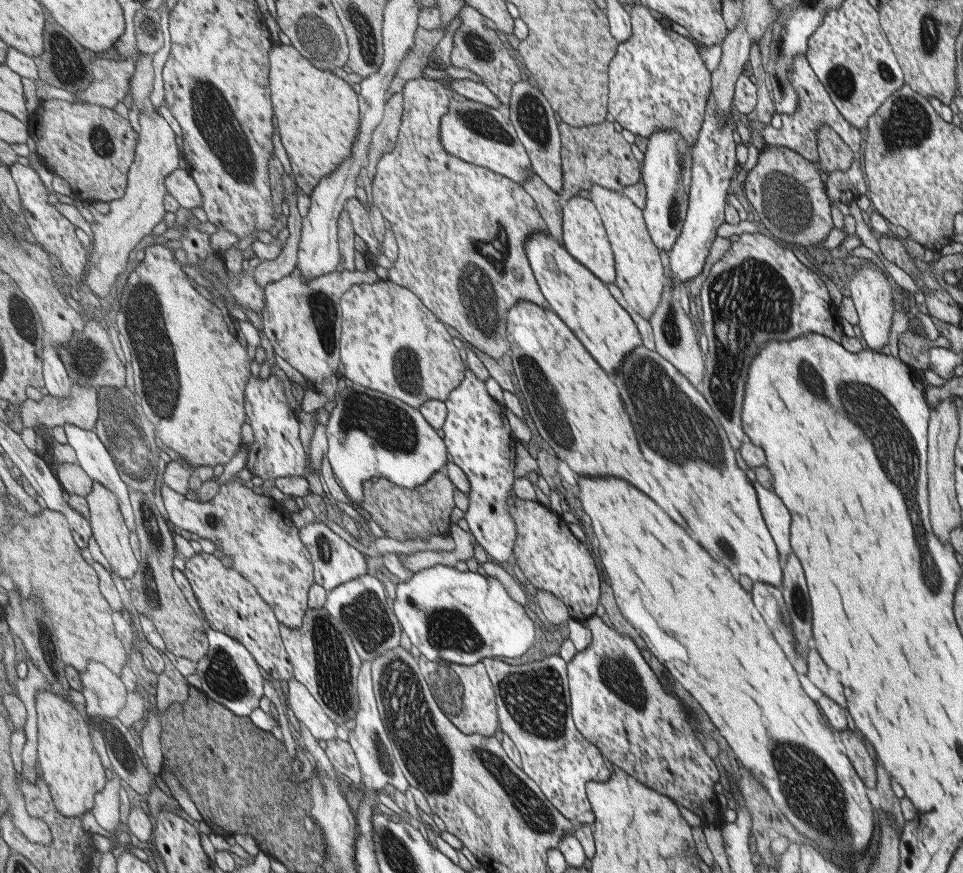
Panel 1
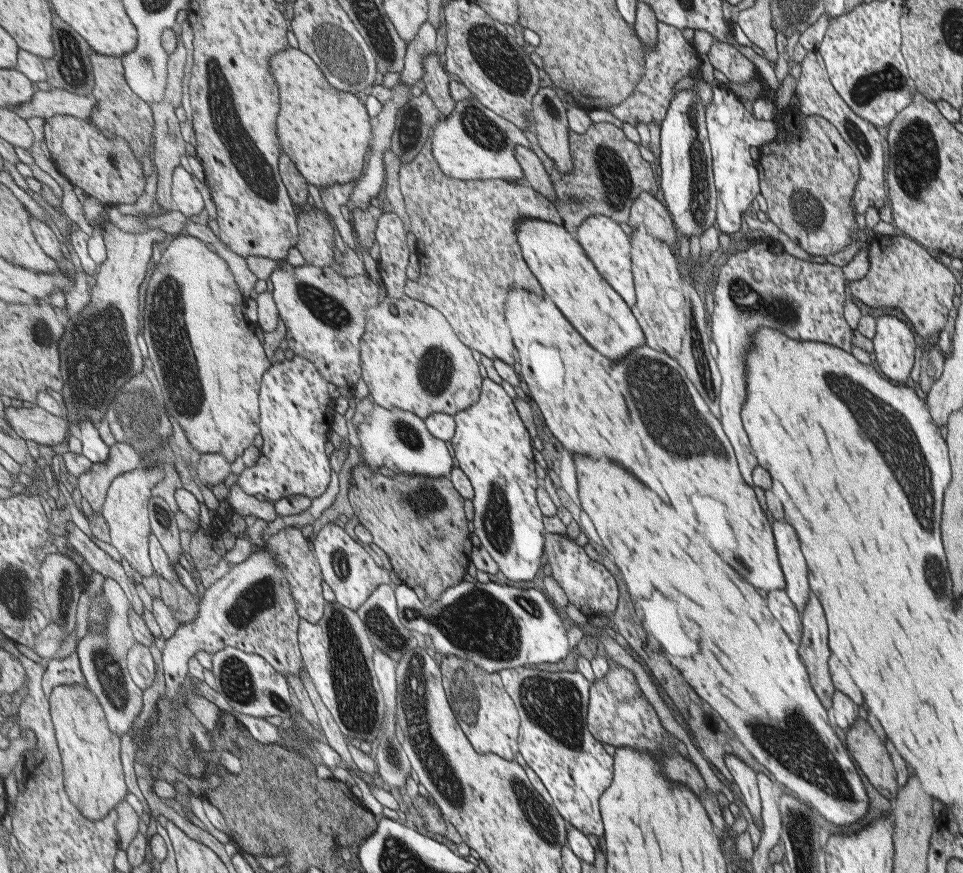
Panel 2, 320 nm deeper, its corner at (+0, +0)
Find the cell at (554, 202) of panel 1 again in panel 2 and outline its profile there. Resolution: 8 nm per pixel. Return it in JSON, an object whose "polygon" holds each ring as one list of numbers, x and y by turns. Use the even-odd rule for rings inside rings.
{"polygon":[[525,143,516,145,516,157,524,170,524,178,539,193,555,202,559,199,552,177,548,173,540,156]]}

